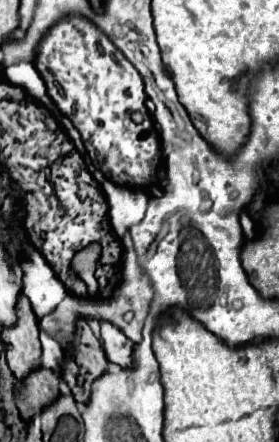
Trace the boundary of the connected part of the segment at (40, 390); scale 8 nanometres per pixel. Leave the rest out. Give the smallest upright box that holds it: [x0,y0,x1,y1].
[14,368,60,420]

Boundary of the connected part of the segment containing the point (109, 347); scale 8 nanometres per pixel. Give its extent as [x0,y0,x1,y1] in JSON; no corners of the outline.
[100,322,134,366]

